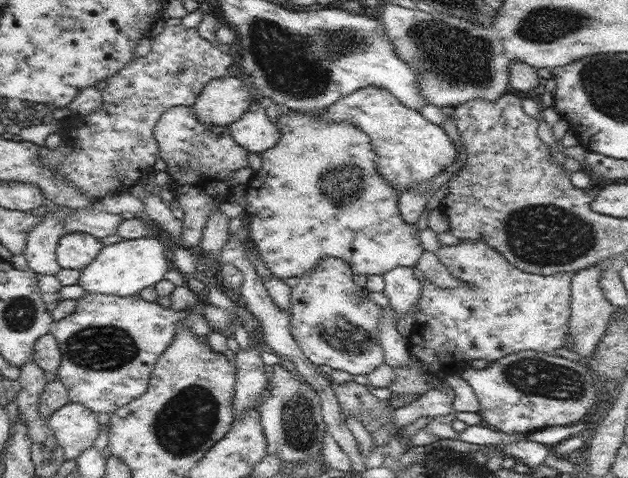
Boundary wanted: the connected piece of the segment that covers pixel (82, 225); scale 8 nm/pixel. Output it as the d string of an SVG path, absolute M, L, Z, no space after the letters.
M84 208L67 216L63 223L66 233L83 232L101 240L114 235L123 220L122 215L87 211Z

